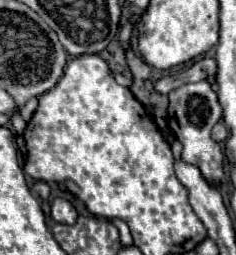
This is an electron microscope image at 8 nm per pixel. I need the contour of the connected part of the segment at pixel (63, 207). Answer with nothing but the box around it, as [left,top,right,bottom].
[51,197,77,225]

